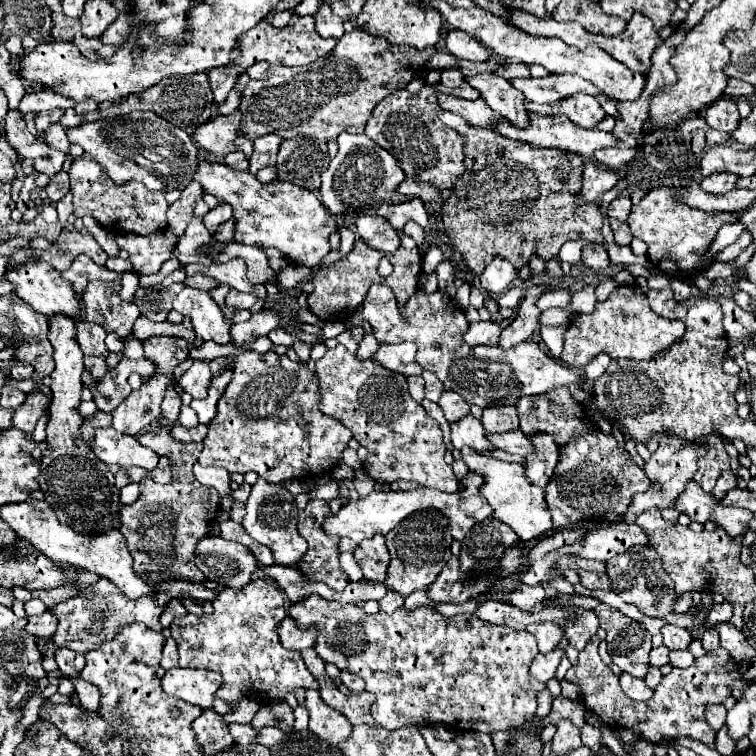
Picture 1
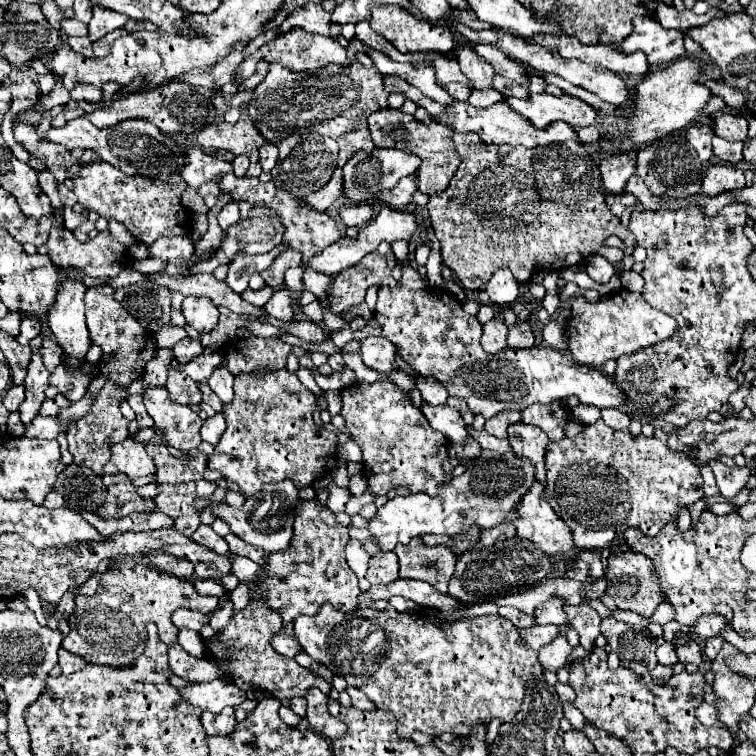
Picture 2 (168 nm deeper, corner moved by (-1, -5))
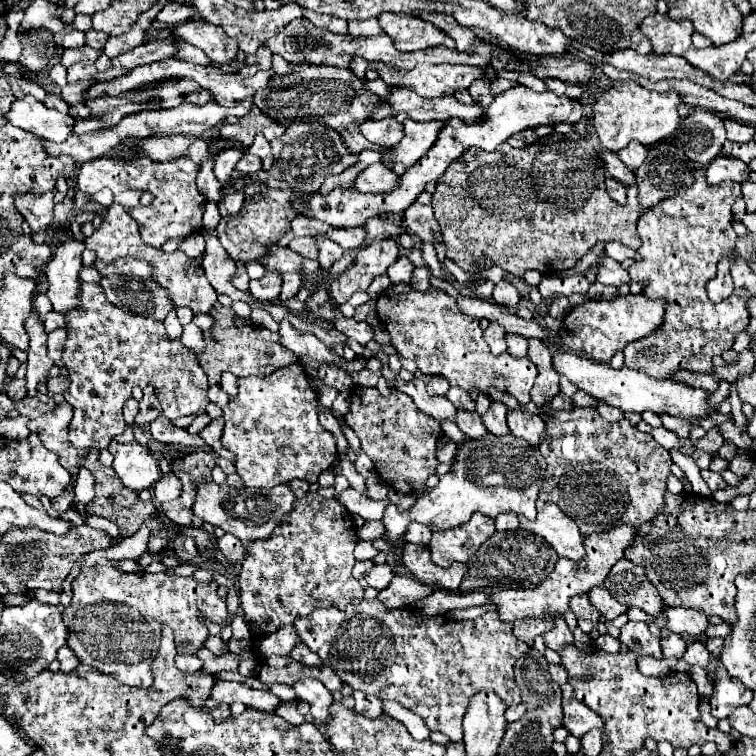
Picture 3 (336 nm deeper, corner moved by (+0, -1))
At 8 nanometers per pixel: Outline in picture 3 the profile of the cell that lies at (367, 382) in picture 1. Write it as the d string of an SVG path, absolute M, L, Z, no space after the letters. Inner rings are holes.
M374 387L362 389L352 397L352 407L350 413L344 415L344 421L360 437L362 451L372 459L380 479L396 491L420 491L438 467L434 449L442 435L440 423L434 417L420 413L414 401L404 393L392 391L390 397L382 397Z

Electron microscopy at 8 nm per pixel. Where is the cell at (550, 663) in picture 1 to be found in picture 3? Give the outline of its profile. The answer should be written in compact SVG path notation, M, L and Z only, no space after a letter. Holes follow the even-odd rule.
M554 617L554 629L544 633L544 643L546 643L546 647L550 647L554 651L560 651L564 645L572 643L572 631L568 629L568 625L562 617Z

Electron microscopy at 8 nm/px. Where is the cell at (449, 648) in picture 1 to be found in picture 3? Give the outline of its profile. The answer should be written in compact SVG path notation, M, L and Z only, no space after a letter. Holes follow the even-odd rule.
M378 599L362 601L357 606L348 604L345 611L328 607L316 609L294 623L298 637L332 667L334 673L348 685L378 699L398 701L402 707L420 715L430 731L442 731L450 741L462 739L462 717L468 701L482 689L492 689L506 705L520 703L520 689L514 681L514 663L530 647L518 641L512 633L512 623L500 621L494 611L474 621L454 621L450 617L426 617L420 609L388 609Z

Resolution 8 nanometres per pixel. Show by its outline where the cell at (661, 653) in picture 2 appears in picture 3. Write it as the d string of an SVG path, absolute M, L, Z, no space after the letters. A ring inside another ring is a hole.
M668 635L666 639L662 639L662 653L664 657L682 657L686 649L686 641L680 635Z

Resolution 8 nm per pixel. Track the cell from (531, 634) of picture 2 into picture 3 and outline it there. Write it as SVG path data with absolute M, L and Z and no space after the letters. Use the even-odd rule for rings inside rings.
M530 617L528 621L516 621L514 623L514 635L520 641L528 643L528 645L534 643L536 635L542 635L542 633L546 633L550 629L552 629L552 621L548 621L548 619L534 619L534 617Z

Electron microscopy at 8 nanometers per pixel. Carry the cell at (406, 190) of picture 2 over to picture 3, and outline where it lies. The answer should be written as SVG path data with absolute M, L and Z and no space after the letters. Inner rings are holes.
M376 163L358 173L354 187L360 193L388 193L396 187L396 183L398 183L398 175L390 171L386 165Z

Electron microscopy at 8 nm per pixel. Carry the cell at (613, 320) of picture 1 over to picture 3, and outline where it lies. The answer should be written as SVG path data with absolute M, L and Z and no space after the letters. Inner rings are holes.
M618 295L614 301L596 301L588 299L584 305L574 307L566 317L564 323L570 327L570 331L582 339L584 353L594 359L596 363L608 365L612 355L620 349L624 349L628 343L638 341L646 335L650 335L656 327L660 327L664 321L664 301L660 299L648 299L646 295Z

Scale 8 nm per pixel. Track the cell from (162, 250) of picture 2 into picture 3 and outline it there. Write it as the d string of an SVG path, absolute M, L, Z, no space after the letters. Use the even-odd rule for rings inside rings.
M194 233L194 235L190 235L190 237L186 237L182 241L180 251L184 251L192 259L200 259L204 255L204 251L206 251L206 241L204 241L204 237L200 233Z

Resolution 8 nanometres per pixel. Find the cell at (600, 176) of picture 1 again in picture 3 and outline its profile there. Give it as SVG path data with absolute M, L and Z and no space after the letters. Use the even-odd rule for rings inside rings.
M632 141L626 149L618 151L618 157L626 163L628 169L638 169L642 165L642 161L646 159L646 153L648 153L648 147L640 145L638 141Z

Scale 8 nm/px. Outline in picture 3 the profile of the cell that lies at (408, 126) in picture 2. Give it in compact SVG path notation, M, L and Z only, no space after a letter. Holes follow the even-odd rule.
M386 117L380 121L364 121L360 125L360 131L370 143L384 149L392 149L392 145L398 145L400 137L404 137L402 123L398 123L396 117Z

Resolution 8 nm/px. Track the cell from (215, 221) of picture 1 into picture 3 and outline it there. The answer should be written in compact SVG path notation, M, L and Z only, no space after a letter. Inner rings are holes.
M238 191L238 193L230 193L226 195L220 203L218 203L218 209L220 209L220 215L236 215L240 209L242 209L242 203L244 203L244 193Z

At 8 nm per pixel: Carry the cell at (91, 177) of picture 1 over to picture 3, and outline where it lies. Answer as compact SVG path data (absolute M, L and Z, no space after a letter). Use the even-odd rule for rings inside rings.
M100 157L88 163L82 163L76 175L78 189L86 195L94 195L100 189L108 187L114 195L114 203L120 203L130 217L140 223L142 239L152 247L162 247L168 239L184 239L196 231L202 231L202 215L208 199L196 187L196 175L200 165L188 161L188 157L180 157L176 161L158 163L148 157L134 157L134 159L112 159ZM144 191L154 193L152 205L142 205L140 195Z

